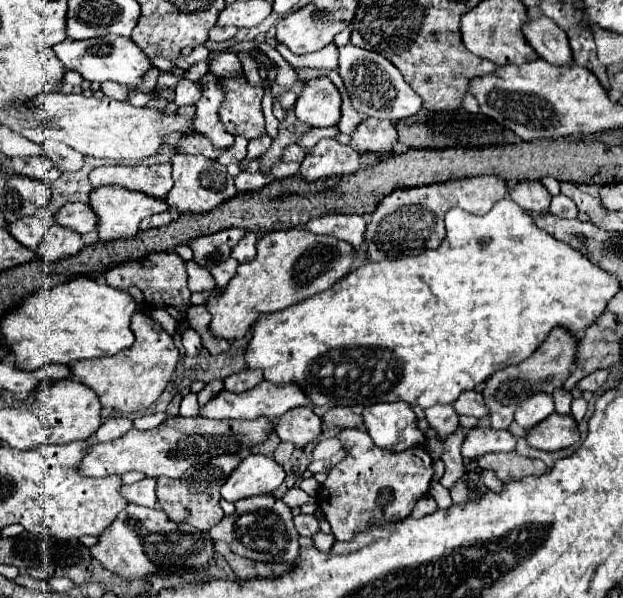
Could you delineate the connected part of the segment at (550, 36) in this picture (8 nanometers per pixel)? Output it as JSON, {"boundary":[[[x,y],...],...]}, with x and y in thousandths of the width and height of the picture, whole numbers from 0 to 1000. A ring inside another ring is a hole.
{"boundary":[[[876,27],[848,30],[838,43],[838,54],[867,97],[892,110],[918,107],[918,87],[912,84],[912,64],[905,50],[899,50],[883,30]]]}

